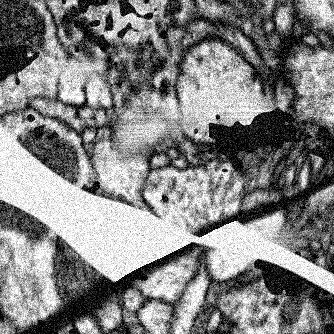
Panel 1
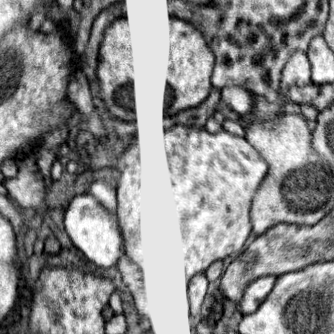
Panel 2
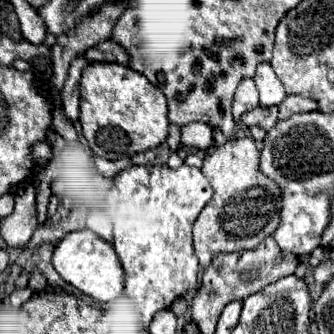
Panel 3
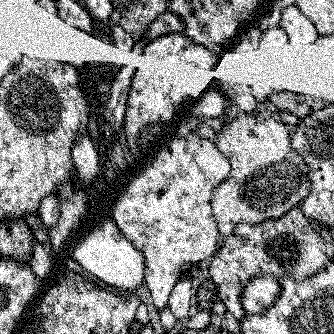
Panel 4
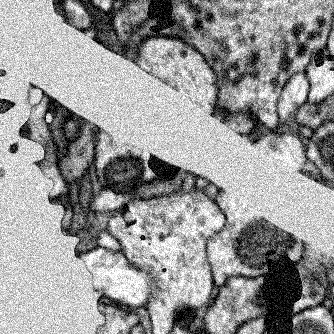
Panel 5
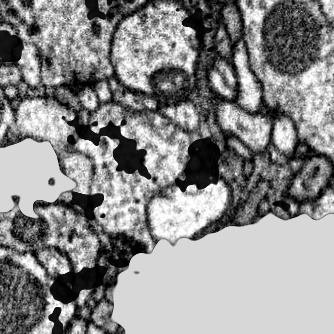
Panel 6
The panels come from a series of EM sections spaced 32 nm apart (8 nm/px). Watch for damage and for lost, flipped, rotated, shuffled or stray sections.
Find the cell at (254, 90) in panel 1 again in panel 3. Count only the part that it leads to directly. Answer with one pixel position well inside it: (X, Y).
(119, 109)

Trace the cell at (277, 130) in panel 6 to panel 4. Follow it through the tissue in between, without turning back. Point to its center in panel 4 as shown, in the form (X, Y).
(50, 213)

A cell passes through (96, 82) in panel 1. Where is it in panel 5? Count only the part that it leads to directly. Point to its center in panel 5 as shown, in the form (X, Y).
(295, 93)

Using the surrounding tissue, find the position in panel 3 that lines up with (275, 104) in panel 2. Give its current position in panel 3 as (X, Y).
(229, 132)

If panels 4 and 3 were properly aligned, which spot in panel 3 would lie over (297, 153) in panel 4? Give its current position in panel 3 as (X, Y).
(269, 173)

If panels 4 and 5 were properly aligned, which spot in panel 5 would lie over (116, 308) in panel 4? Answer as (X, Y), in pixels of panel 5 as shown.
(114, 320)

